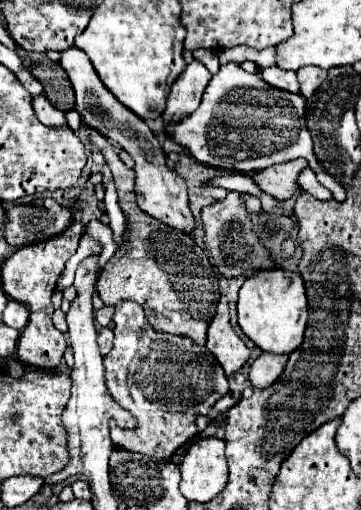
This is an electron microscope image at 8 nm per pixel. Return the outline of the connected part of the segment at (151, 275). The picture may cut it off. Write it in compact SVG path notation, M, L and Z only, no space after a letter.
M90 130L90 136L92 142L100 146L102 154L106 156L106 164L110 166L116 182L118 204L128 222L124 244L102 268L100 278L96 282L96 290L102 302L106 306L114 306L120 300L134 300L146 310L146 318L152 324L152 328L168 334L188 336L196 344L204 346L206 330L220 302L220 288L218 276L214 274L214 268L204 250L202 226L198 224L194 238L188 238L186 234L178 234L166 224L146 216L136 204L134 170L124 166L124 162L118 158L118 154L104 136L100 136L96 130Z

